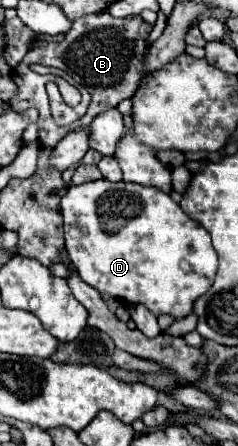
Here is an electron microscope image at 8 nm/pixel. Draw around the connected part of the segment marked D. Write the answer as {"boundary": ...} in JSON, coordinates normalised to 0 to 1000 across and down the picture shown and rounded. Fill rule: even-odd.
{"boundary":[[[420,399],[345,417],[294,417],[252,457],[269,484],[269,538],[303,592],[336,623],[361,637],[387,637],[412,655],[454,655],[538,686],[605,682],[655,709],[706,700],[731,713],[765,713],[807,700],[807,677],[899,632],[916,570],[882,543],[882,525],[798,493],[798,484],[782,484],[697,430],[630,417]]]}

